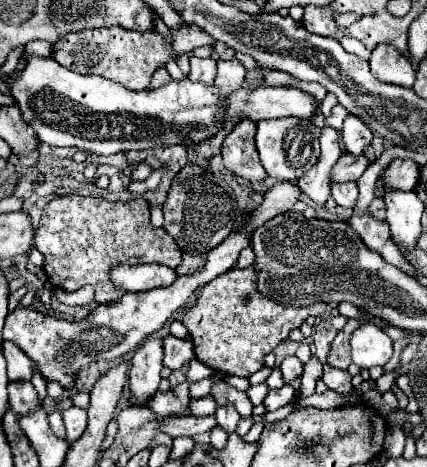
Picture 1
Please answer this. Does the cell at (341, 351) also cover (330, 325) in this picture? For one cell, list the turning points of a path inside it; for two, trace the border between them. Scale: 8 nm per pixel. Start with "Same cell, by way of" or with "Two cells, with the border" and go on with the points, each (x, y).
Two cells, with the border (327, 363), (330, 345), (333, 343), (335, 336), (345, 327), (345, 324), (350, 319)

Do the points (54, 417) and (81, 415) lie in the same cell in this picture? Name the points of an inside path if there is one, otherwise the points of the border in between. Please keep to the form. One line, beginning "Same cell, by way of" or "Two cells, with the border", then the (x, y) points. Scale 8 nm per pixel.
Two cells, with the border (62, 413), (64, 418), (64, 427), (66, 430), (66, 439)

